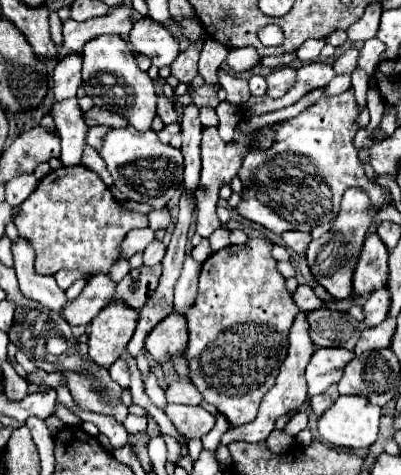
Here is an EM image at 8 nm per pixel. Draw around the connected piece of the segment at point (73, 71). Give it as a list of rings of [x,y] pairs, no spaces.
[[[69,55],[69,57],[61,59],[53,71],[55,101],[75,97],[79,85],[81,85],[81,57]]]

